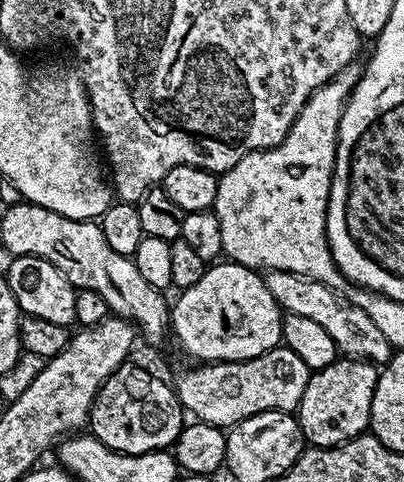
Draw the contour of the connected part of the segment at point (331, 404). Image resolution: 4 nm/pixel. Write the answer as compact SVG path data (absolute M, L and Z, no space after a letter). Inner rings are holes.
M339 357L331 365L312 372L303 389L301 403L295 408L297 423L306 440L315 447L334 447L366 434L378 374L374 364L350 357Z

